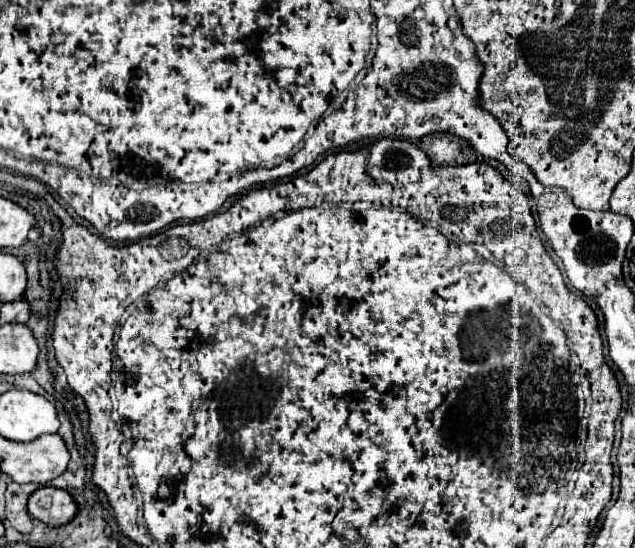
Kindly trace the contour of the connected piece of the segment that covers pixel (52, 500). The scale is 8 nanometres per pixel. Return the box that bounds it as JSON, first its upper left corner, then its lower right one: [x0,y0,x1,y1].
[28,487,78,527]

